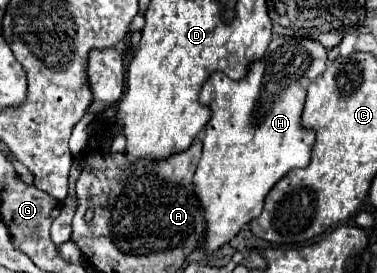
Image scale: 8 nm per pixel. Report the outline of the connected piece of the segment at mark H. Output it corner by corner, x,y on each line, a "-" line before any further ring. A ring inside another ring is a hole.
273,36
267,54
263,60
251,64
247,78
233,82
225,74
213,74
211,80
203,86
199,94
199,102
209,106
211,118
205,126
203,138
203,156
193,174
193,190
199,198
199,204
205,212
205,240
201,248
207,254
217,252
231,238
239,234
239,230
257,218
263,210
263,200
267,192
279,182
289,170
305,168
311,160
311,148
315,144
313,130
305,130
301,126
301,112
307,96
307,86
325,72
327,66
327,50
313,40
289,40
281,36

